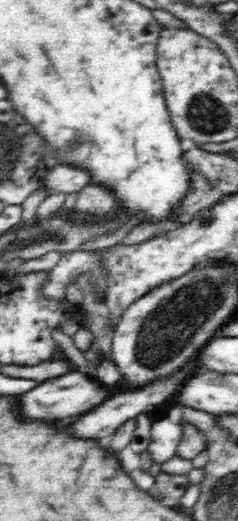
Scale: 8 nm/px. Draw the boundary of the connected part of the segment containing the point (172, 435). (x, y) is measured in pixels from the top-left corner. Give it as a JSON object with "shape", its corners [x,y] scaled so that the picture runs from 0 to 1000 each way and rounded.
{"shape":[[[697,795],[664,810],[647,810],[639,814],[639,841],[622,852],[622,868],[630,868],[639,883],[655,891],[689,891],[714,879],[731,879],[765,835],[761,816],[718,812]]]}

